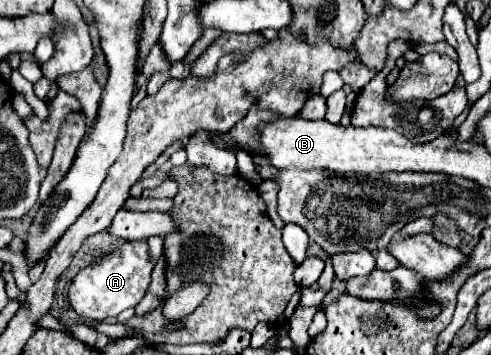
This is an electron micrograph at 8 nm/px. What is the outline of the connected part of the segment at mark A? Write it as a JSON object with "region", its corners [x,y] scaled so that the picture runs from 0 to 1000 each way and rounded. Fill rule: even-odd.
{"region":[[[295,673],[263,679],[242,707],[218,718],[198,746],[161,763],[161,775],[149,786],[141,808],[141,831],[136,831],[141,854],[161,887],[185,904],[234,899],[251,870],[275,865],[287,848],[287,837],[303,808],[308,763],[312,763],[312,735],[299,718],[299,679]]]}

